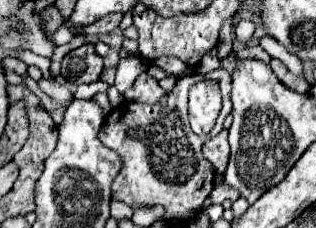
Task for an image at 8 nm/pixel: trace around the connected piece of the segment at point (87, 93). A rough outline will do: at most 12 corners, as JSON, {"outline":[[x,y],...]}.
{"outline":[[102,80],[82,84],[76,89],[76,99],[91,99],[110,86]]}

